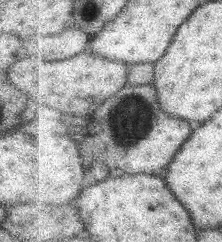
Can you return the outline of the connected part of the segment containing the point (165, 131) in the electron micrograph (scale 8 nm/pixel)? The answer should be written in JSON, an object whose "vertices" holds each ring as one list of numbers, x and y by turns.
{"vertices":[[155,84,144,85,127,85,123,91,119,91,117,95,110,97,100,109,93,115,93,124,97,133,88,135,83,138,80,143,82,145,83,157,85,159,86,168,89,171,91,164,95,160,104,161,109,167,111,174,109,177,123,177,125,175,138,175,139,173,149,173,150,175,163,175,167,168,173,164,179,155,183,145,191,139,193,135,193,127,190,121,169,114,159,100,159,90]]}

